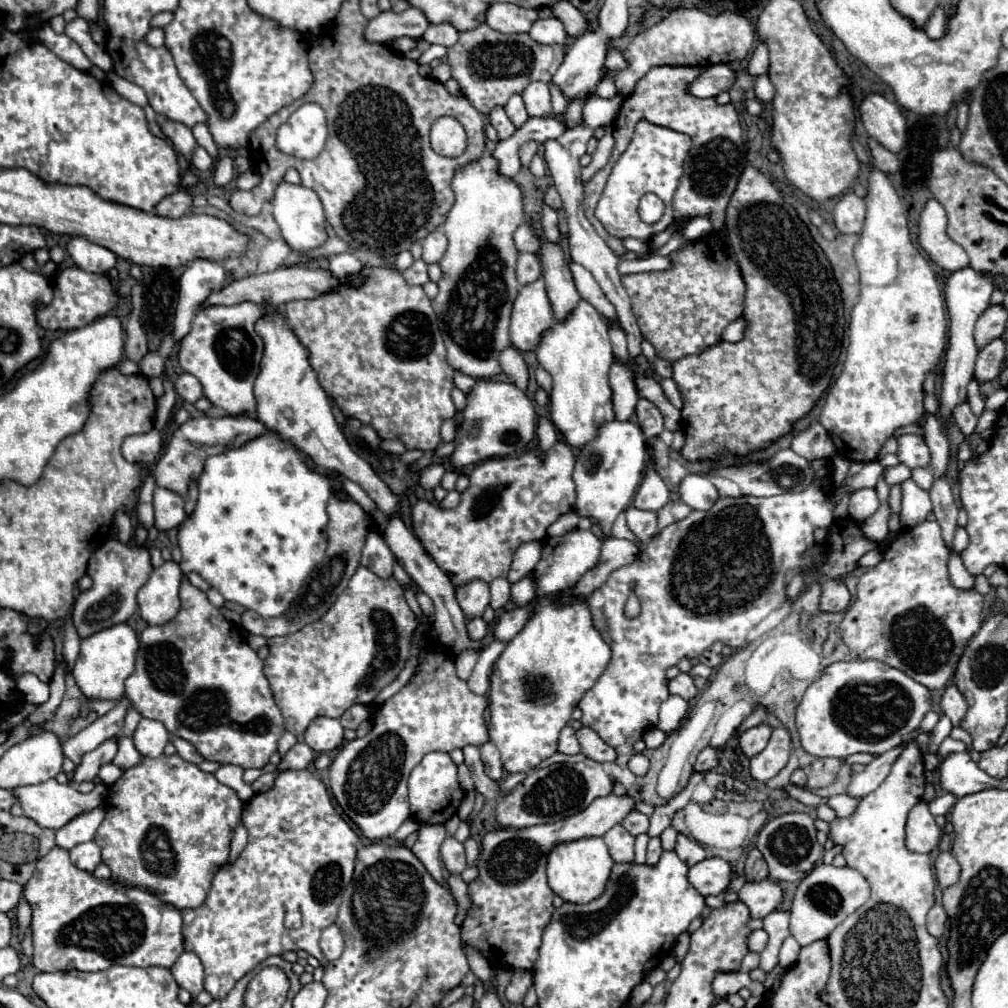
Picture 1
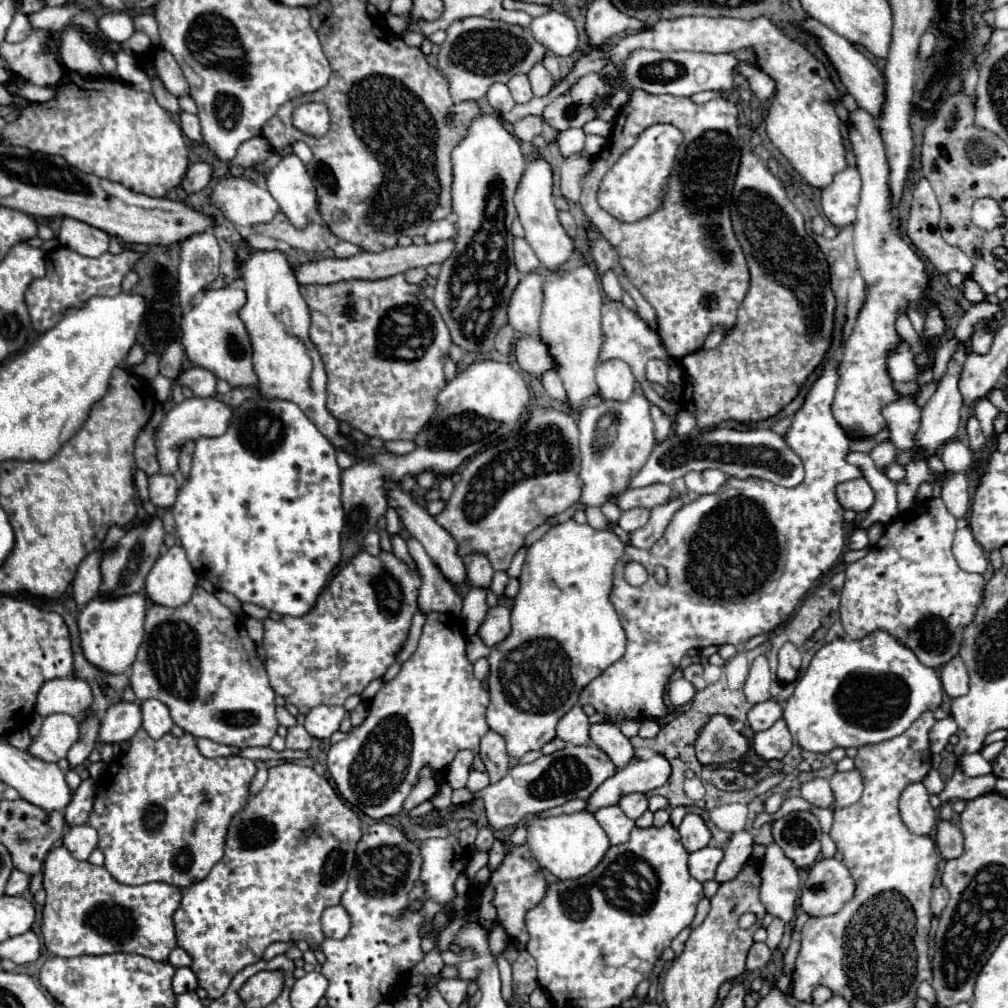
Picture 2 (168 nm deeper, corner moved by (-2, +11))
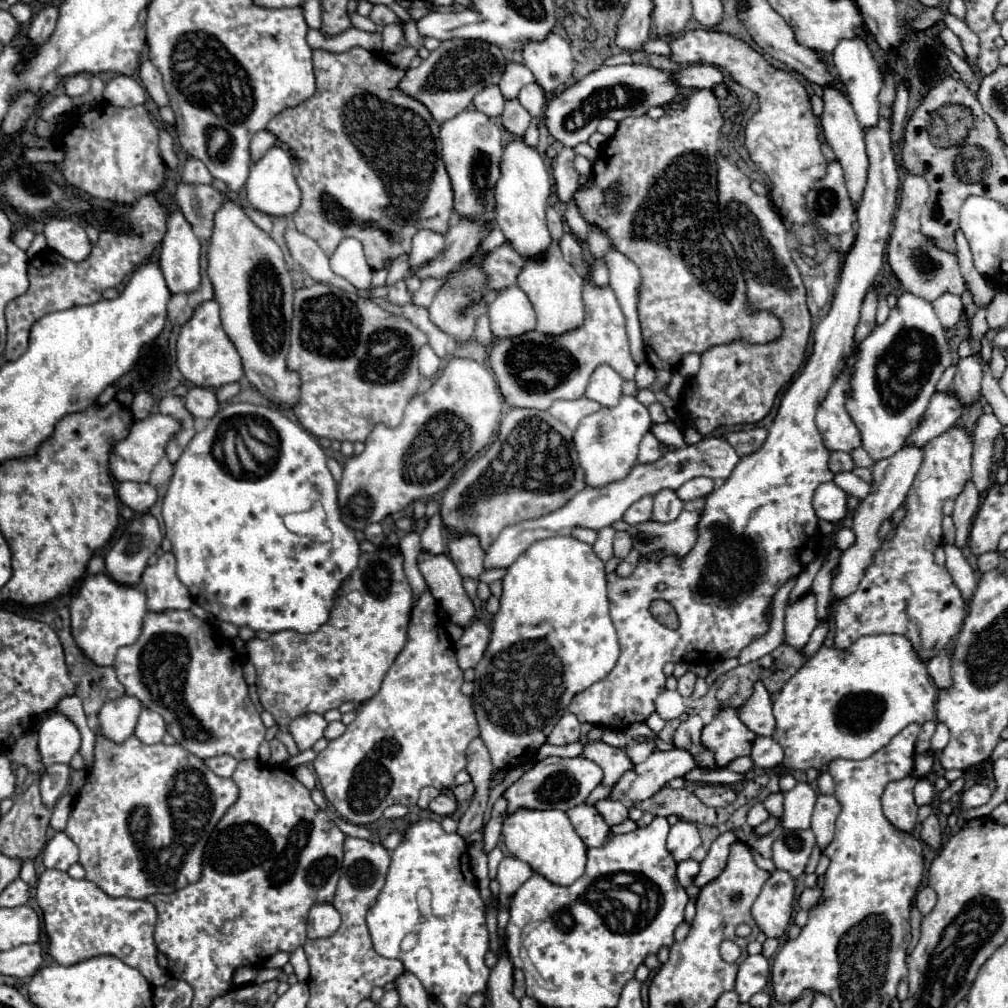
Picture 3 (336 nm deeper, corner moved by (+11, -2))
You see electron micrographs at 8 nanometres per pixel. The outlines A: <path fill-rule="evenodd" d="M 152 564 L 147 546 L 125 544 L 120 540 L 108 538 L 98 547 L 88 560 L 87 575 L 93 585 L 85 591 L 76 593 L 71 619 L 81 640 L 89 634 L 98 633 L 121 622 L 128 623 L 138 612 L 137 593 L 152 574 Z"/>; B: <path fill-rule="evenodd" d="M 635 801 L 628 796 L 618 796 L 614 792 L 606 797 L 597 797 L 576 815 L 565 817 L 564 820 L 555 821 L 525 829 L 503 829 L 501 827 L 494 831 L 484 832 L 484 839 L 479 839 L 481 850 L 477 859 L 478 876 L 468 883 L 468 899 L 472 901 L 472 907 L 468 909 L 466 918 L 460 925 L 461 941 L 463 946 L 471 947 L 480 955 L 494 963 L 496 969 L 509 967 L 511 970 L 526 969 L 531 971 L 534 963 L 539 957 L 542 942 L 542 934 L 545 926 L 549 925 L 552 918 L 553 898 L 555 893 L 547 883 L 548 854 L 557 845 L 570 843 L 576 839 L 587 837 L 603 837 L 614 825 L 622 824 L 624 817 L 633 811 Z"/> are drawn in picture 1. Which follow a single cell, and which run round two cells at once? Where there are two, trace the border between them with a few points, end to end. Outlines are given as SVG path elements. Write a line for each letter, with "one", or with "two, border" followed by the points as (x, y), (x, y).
A: one
B: one

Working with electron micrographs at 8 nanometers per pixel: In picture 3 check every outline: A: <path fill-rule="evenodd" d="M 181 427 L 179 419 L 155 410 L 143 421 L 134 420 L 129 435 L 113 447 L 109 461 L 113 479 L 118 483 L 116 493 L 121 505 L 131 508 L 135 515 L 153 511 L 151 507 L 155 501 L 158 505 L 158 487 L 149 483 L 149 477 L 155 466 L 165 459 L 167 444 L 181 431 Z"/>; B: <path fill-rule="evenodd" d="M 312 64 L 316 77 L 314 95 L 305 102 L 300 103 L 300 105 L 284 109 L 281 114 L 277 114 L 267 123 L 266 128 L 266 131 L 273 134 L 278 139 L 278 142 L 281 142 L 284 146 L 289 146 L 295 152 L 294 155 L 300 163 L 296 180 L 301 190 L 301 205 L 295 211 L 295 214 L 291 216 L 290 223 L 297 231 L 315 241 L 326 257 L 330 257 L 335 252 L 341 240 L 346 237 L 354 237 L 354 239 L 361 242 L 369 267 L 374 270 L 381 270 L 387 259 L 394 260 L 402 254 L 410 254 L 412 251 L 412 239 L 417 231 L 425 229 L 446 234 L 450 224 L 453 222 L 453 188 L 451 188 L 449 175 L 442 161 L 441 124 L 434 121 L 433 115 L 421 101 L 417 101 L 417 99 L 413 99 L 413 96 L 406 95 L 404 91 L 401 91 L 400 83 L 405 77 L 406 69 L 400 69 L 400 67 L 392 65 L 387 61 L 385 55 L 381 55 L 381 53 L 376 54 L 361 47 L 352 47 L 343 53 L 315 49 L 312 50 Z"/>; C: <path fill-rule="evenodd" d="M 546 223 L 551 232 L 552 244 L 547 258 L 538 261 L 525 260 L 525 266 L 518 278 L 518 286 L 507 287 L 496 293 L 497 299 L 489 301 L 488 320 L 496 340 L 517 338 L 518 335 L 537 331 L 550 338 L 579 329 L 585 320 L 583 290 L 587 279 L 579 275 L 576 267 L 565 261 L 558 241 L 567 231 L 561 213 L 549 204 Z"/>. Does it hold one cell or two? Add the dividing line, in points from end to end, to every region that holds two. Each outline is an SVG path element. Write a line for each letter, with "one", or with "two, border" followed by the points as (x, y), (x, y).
A: two, border (148, 482), (125, 480), (118, 483)
B: one
C: two, border (517, 286), (524, 292), (534, 310), (535, 329)

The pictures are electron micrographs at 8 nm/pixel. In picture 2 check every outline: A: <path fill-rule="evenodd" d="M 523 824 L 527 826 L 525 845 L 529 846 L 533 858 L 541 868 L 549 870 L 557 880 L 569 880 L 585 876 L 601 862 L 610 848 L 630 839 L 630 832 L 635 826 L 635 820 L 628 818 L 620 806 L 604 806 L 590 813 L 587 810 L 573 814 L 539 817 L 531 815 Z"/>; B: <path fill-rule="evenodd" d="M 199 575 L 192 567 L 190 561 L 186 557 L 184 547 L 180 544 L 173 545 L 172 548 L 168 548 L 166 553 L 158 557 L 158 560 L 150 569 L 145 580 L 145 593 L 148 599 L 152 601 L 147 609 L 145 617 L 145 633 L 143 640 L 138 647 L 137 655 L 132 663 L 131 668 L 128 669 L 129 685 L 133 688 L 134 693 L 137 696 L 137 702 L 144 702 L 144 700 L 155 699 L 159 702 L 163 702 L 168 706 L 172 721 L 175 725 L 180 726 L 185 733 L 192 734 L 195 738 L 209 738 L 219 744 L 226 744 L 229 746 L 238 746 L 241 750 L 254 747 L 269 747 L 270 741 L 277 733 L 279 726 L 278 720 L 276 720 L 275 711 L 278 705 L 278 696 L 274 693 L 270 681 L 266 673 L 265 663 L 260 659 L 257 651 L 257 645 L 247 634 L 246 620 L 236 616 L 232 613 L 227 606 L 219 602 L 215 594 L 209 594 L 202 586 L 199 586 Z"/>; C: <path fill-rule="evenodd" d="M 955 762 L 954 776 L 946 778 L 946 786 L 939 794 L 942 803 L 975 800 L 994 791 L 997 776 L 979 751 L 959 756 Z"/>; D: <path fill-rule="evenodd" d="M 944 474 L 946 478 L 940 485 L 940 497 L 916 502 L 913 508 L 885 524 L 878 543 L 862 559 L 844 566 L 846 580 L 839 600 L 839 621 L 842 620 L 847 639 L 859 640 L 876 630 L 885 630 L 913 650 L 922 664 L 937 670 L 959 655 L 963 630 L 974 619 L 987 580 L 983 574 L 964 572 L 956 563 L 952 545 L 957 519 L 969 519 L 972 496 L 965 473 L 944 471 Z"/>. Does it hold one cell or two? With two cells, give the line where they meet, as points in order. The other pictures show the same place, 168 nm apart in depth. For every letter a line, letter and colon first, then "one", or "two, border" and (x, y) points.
A: two, border (593, 813), (593, 817), (602, 828), (610, 844)
B: two, border (198, 585), (194, 588), (187, 602), (181, 605), (172, 607), (152, 603)
C: two, border (956, 764), (971, 776), (992, 773)
D: two, border (940, 496), (945, 507), (956, 519)

